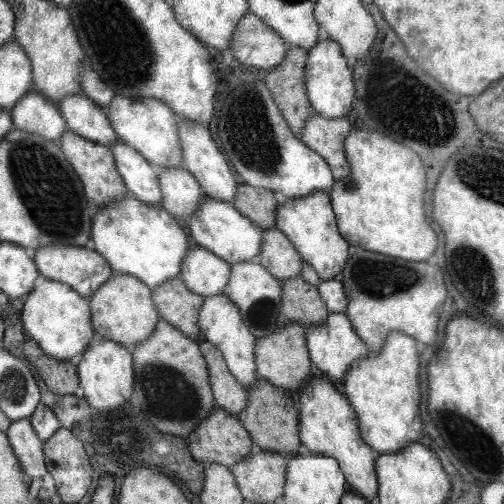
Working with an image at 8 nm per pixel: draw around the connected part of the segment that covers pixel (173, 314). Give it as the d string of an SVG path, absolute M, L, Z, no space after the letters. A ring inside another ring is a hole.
M178 276L151 290L160 319L180 329L190 340L200 343L203 334L200 332L199 318L204 297L193 293Z

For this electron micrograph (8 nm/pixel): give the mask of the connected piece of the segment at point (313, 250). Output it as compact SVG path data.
M313 191L313 194L299 199L286 199L277 205L276 226L292 242L293 247L303 260L311 265L321 281L331 280L344 270L347 260L347 241L342 236L336 214L332 210L331 200L325 191Z

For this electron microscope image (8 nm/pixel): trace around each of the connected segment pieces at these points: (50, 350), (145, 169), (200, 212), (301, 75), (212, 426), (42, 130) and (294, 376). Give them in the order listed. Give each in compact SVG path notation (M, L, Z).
M43 278L25 296L20 316L22 330L29 335L47 357L57 361L76 361L88 349L93 336L89 324L89 304L68 284Z
M119 142L110 149L115 158L116 170L123 178L129 194L148 205L161 206L163 194L157 169L128 145Z
M205 196L201 207L189 219L189 236L192 236L195 246L208 249L221 260L230 265L243 261L255 260L260 256L263 234L252 221L245 217L232 203L225 203Z
M288 47L281 66L271 69L265 77L272 99L280 107L288 127L299 138L305 122L312 114L305 85L308 51L301 47Z
M220 407L212 408L208 419L185 438L193 460L203 466L217 463L231 469L251 452L251 440L241 425Z
M37 94L25 95L9 113L15 128L37 133L49 142L58 143L64 134L65 121L59 116L59 110Z
M291 323L285 327L278 327L277 331L255 341L256 372L259 378L269 381L274 387L288 393L290 390L299 390L299 386L307 380L307 374L311 372L311 362L307 356L308 348L305 348L303 338L303 326Z

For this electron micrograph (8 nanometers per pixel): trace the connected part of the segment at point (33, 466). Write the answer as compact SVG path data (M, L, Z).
M28 419L11 421L5 430L13 452L24 468L29 481L41 478L46 473L44 442L36 435Z

